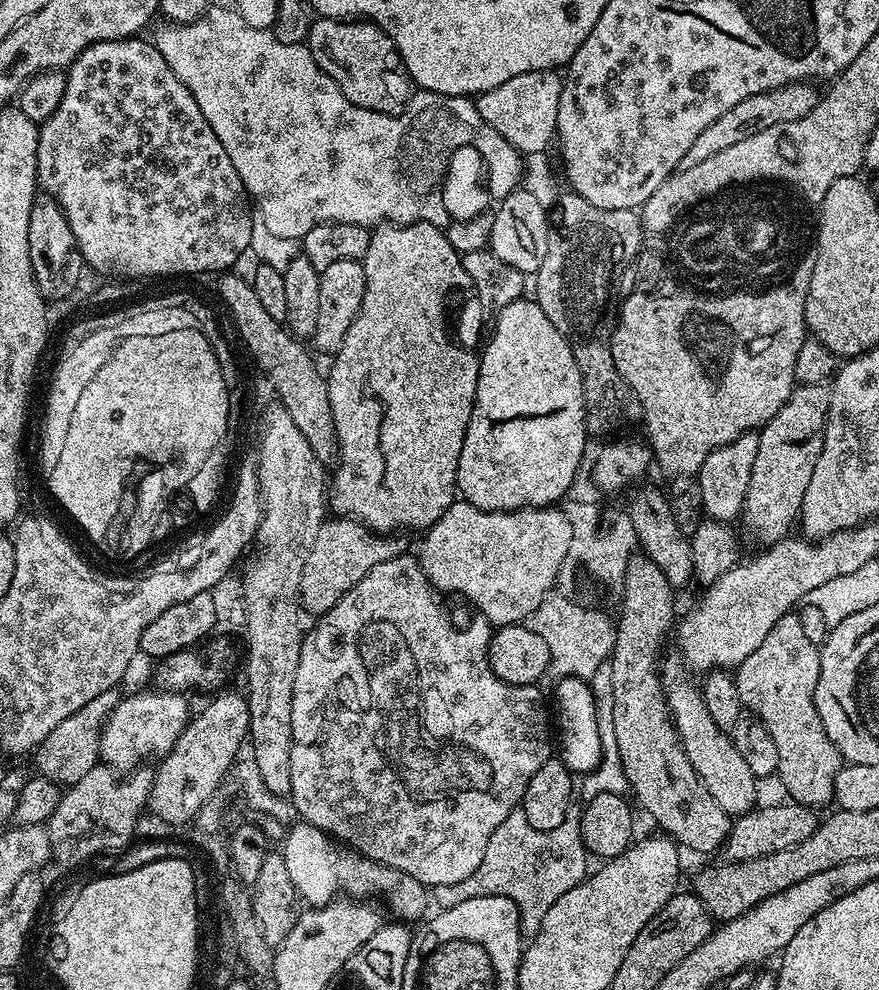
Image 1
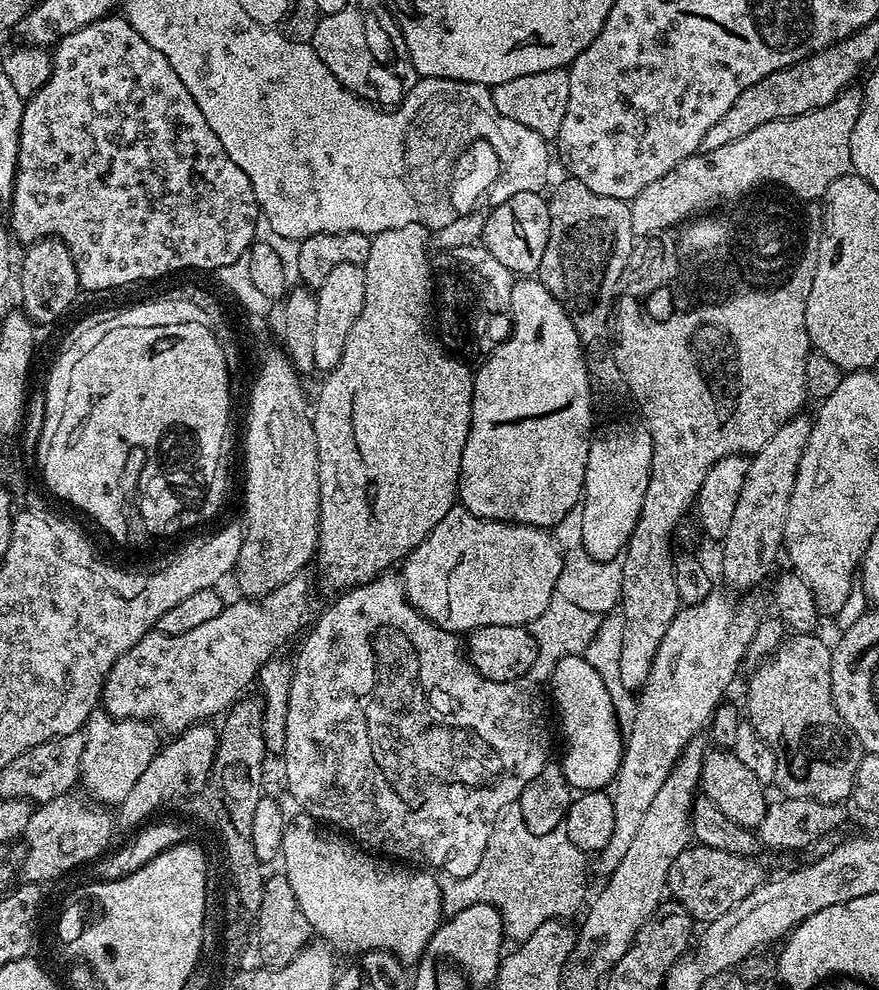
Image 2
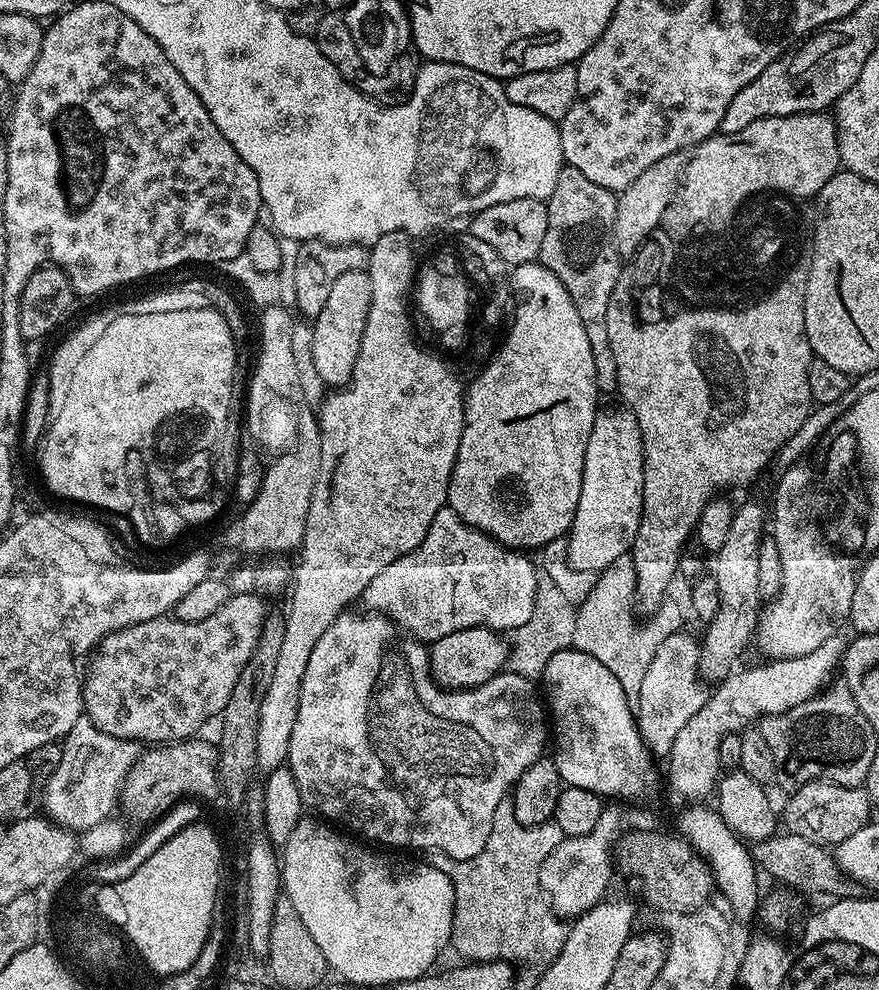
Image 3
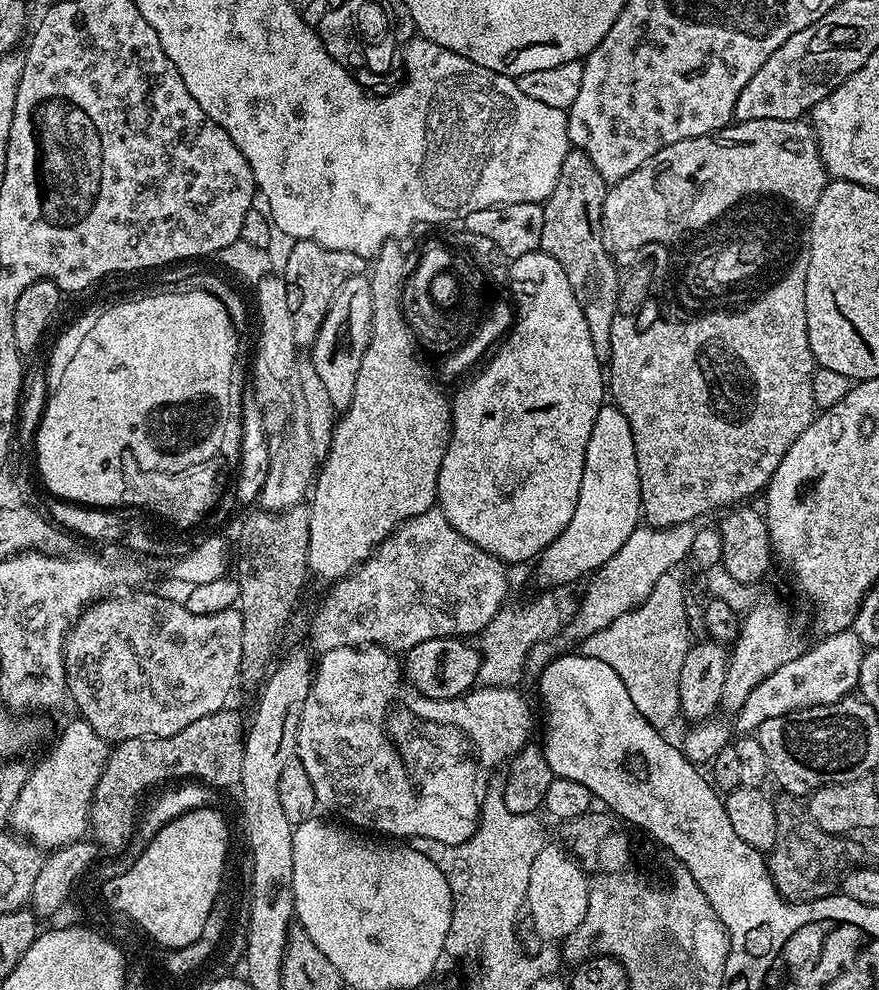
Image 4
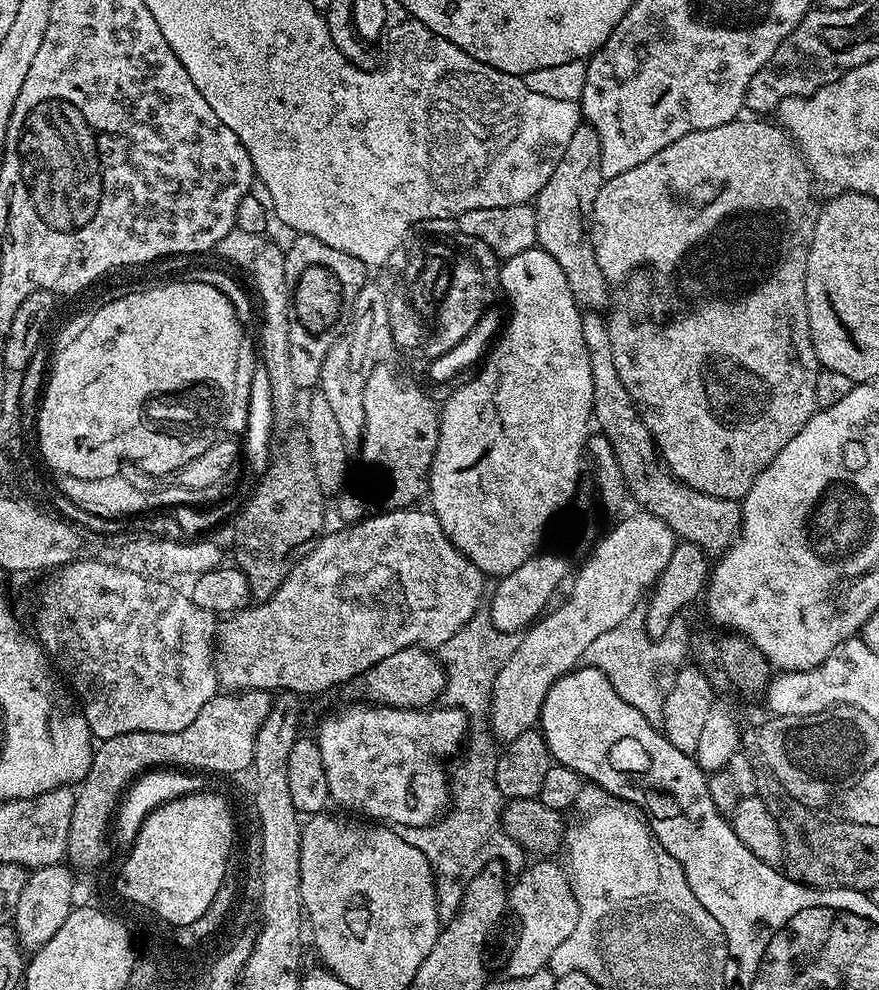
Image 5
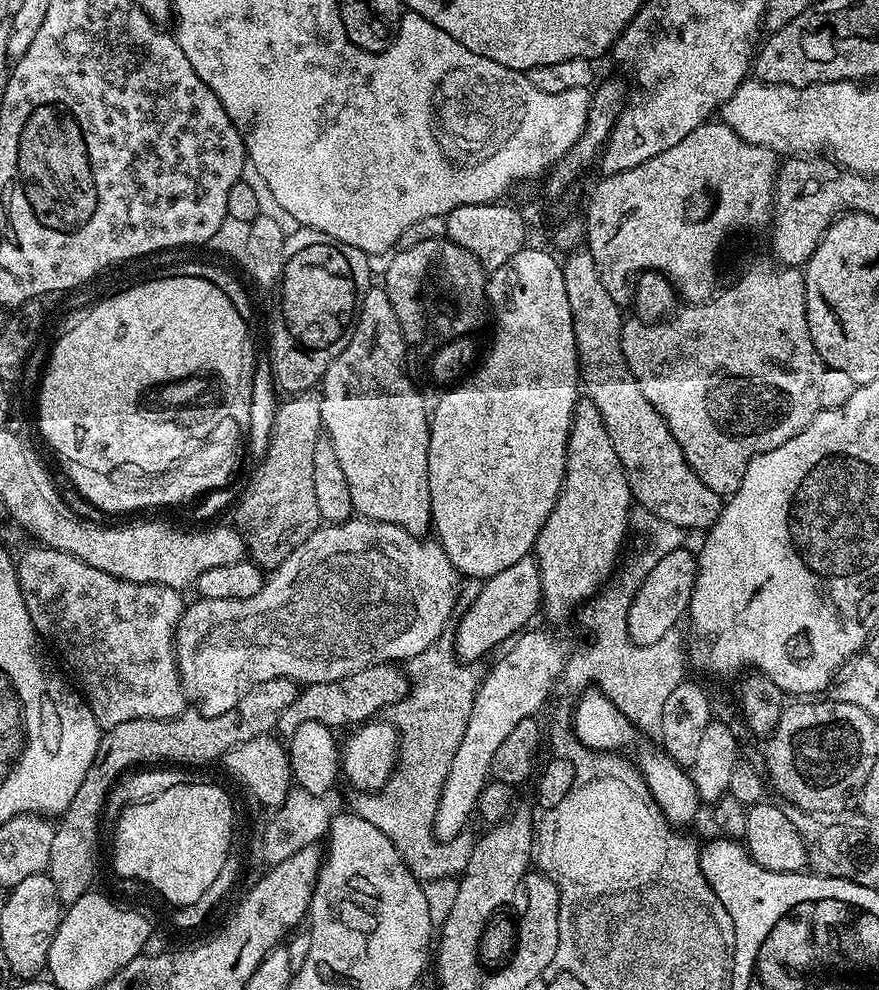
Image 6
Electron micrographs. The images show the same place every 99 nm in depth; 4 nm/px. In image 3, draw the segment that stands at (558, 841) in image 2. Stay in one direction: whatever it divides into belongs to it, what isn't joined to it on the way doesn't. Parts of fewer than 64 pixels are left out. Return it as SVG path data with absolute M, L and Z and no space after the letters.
M511 799L498 802L486 846L473 858L470 874L462 874L452 884L458 886L458 899L450 944L458 955L472 960L468 962L507 960L516 966L552 963L566 942L569 925L553 912L540 891L540 867L557 842L557 833L551 827L529 828L520 824L514 818Z

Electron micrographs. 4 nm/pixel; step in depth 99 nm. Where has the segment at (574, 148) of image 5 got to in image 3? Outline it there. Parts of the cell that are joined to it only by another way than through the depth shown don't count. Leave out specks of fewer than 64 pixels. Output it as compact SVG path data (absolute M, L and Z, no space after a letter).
M567 166L561 168L558 182L554 186L554 194L546 201L548 206L548 221L546 222L546 238L542 238L542 250L538 257L566 286L566 294L574 302L578 310L578 318L582 318L582 326L586 326L586 338L590 338L590 350L594 354L594 370L596 371L596 386L601 393L617 391L618 366L614 363L614 350L610 350L610 338L606 335L606 305L610 302L610 294L614 294L615 284L619 280L622 269L622 259L615 252L617 241L613 237L615 226L617 193L590 182L590 178L579 170Z

